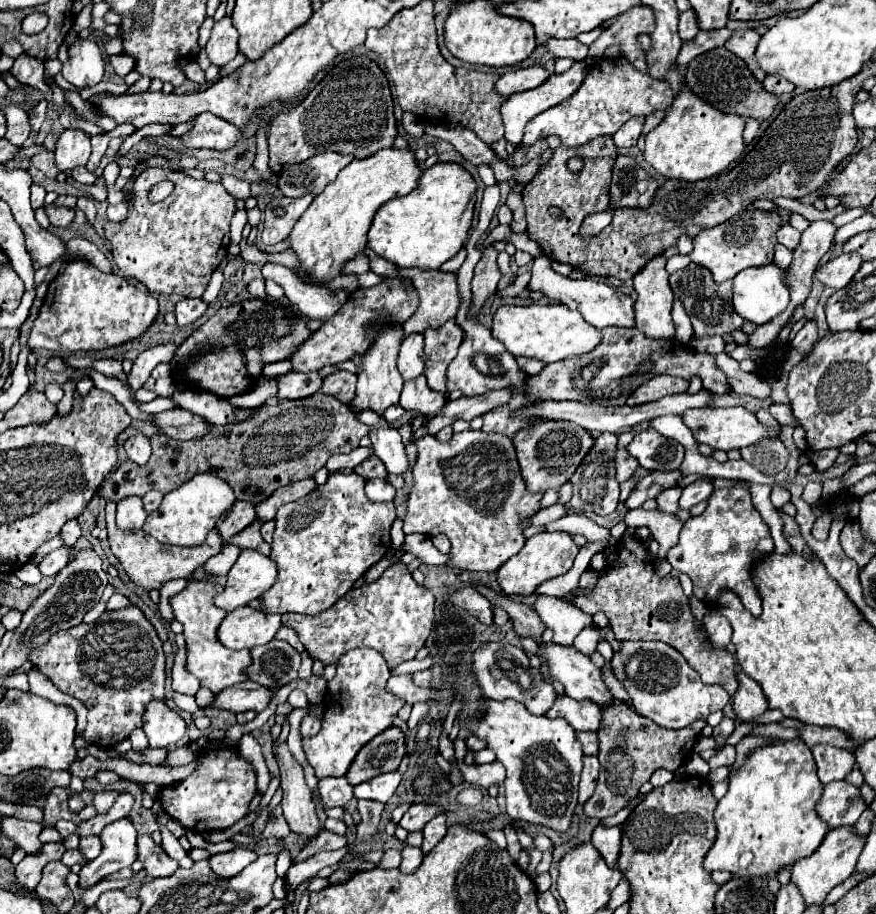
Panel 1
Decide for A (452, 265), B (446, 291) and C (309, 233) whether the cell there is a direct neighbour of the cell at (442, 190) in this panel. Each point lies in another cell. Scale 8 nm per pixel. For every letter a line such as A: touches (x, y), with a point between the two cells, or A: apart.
A: touches (450, 258)
B: touches (418, 268)
C: touches (389, 200)

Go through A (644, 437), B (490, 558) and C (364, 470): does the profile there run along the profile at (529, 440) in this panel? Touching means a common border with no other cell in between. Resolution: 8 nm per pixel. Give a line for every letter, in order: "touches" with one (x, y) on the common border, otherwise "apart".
A: apart
B: touches (521, 472)
C: apart

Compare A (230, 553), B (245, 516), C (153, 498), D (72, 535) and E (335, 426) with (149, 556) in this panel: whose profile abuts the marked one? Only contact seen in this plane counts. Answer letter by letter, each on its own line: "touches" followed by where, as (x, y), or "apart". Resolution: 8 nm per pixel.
A: touches (214, 554)
B: touches (219, 535)
C: apart
D: apart
E: touches (111, 500)

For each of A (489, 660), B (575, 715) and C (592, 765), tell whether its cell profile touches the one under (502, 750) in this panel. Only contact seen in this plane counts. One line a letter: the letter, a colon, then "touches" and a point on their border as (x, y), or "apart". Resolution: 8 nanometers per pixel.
A: touches (519, 703)
B: touches (563, 719)
C: touches (579, 779)

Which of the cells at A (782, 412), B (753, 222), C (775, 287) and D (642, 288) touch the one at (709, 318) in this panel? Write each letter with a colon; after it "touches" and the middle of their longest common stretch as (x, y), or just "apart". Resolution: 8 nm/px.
A: apart
B: touches (710, 272)
C: touches (731, 304)
D: touches (670, 287)

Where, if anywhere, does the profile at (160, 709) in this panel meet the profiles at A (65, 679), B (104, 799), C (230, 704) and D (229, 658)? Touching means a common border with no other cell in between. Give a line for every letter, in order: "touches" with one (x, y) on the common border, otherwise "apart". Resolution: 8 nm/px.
A: touches (146, 705)
B: apart
C: apart
D: apart

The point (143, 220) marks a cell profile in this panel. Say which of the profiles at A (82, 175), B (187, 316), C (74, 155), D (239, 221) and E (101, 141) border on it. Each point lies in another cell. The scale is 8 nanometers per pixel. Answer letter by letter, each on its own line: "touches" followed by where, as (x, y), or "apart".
A: apart
B: touches (192, 297)
C: apart
D: touches (229, 227)
E: apart

